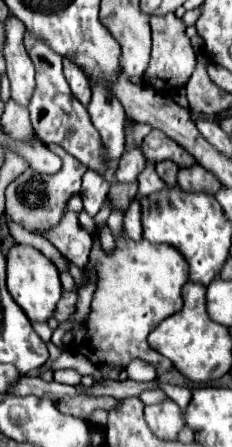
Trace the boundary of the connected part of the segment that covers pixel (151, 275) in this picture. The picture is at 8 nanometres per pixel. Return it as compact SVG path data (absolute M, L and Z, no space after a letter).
M122 230L114 238L116 247L112 253L105 252L98 242L92 244L90 258L82 268L84 280L74 286L70 292L62 292L60 302L56 304L54 318L58 322L66 322L76 312L78 290L92 280L92 270L96 276L96 290L90 304L90 314L82 322L78 322L72 332L69 343L70 351L81 353L94 366L110 365L126 368L132 360L140 358L156 366L158 376L172 368L172 362L158 352L154 352L146 338L148 334L168 316L182 308L180 290L188 282L188 264L170 244L152 244L142 238L134 242Z

